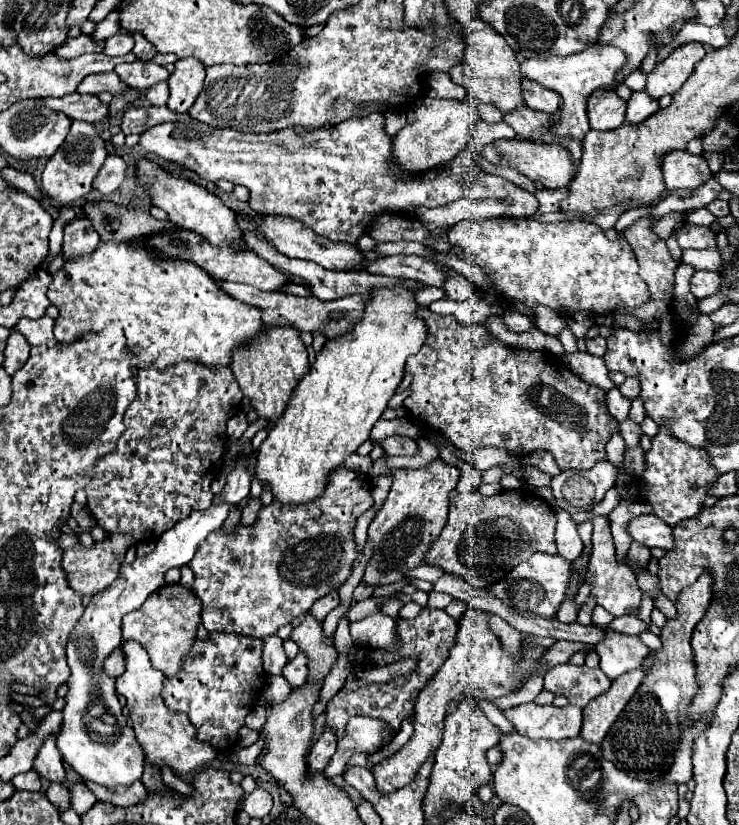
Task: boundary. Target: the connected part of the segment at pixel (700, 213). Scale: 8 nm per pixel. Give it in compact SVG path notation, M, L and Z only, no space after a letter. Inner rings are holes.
M700 207L700 209L694 209L692 215L687 215L687 222L695 225L711 227L718 219L714 217L706 207Z

